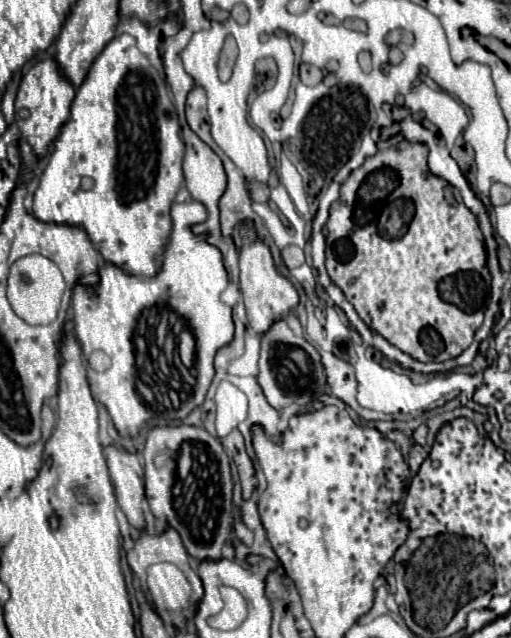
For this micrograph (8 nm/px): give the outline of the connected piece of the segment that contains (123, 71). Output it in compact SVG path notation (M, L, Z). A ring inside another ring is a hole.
M120 34L116 38L112 38L106 48L98 54L98 58L92 62L84 82L76 88L76 96L72 100L70 106L70 118L68 122L62 124L58 136L52 142L52 154L44 164L44 172L40 176L38 188L34 192L34 216L42 222L56 222L56 224L74 224L74 226L82 226L90 240L96 242L96 248L100 250L100 254L104 256L106 262L112 262L120 268L124 268L130 274L140 274L140 276L154 276L160 266L162 266L162 254L164 254L164 246L168 242L170 236L170 206L174 202L174 196L184 180L182 174L182 158L184 158L184 140L180 136L180 124L178 124L178 116L176 116L176 108L168 96L168 88L164 78L160 76L160 72L150 64L150 60L136 48L136 38L130 34ZM88 176L94 180L94 186L90 190L82 190L80 182L82 178Z

